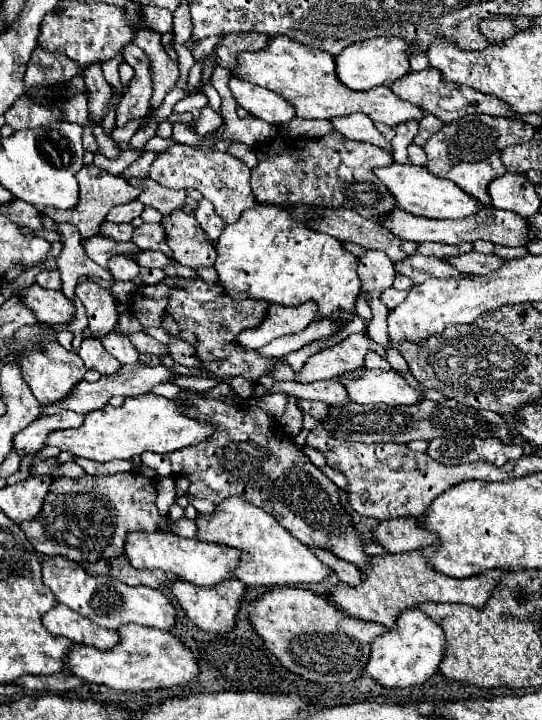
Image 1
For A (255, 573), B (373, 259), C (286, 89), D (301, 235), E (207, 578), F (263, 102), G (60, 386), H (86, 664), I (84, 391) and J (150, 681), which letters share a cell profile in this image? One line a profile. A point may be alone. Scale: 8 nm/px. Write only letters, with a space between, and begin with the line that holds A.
A
B
C
D
E
F
G
H J
I

